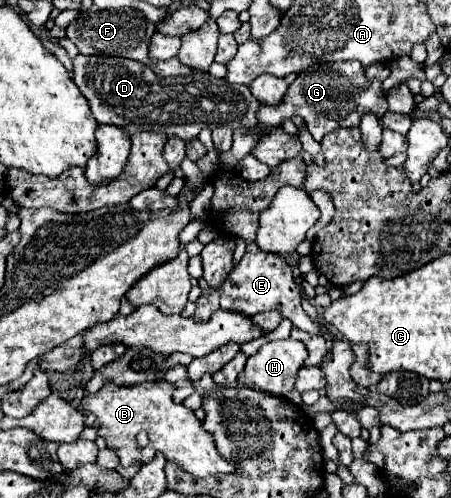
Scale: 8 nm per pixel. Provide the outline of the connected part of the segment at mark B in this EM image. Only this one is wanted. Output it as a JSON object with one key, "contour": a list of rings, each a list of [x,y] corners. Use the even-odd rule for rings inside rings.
{"contour":[[[144,382],[130,388],[118,388],[116,384],[106,384],[106,388],[98,390],[94,396],[86,396],[82,406],[96,414],[94,428],[98,428],[98,436],[102,436],[112,448],[122,466],[130,464],[148,464],[156,452],[162,452],[168,462],[176,462],[182,470],[194,476],[212,476],[212,474],[230,474],[236,472],[236,466],[226,462],[214,444],[214,438],[202,428],[202,422],[188,410],[184,404],[176,404],[172,400],[174,386],[168,382]],[[144,430],[148,432],[148,446],[136,446],[136,434]]]}

